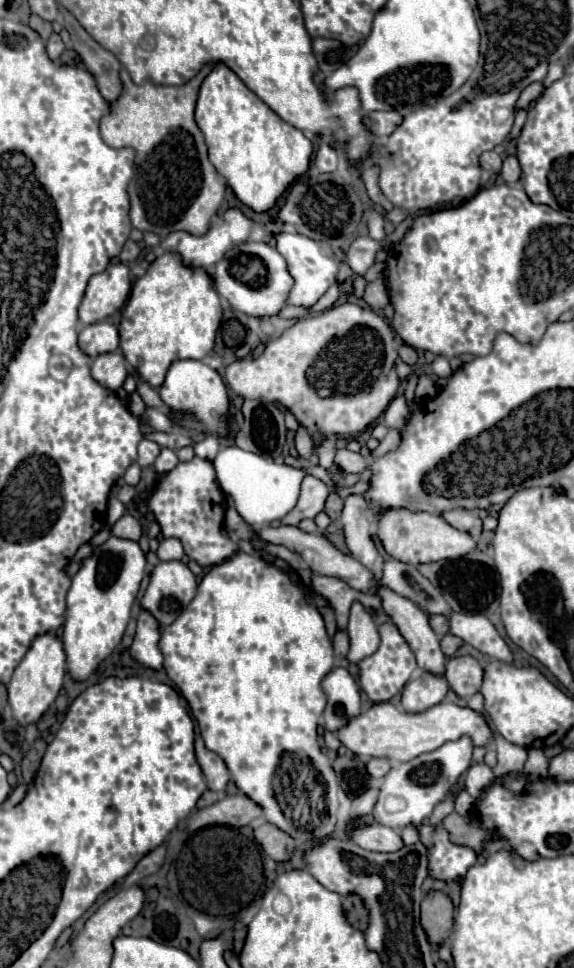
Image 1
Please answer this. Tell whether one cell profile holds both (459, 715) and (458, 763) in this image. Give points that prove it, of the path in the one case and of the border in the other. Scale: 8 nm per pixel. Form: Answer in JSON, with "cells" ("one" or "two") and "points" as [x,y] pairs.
{"cells":"two","points":[[402,762],[409,762],[416,758],[416,756],[420,756],[420,754],[433,752],[446,742],[459,740],[465,735],[472,738],[475,746]]}

